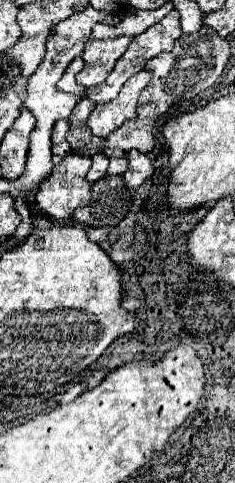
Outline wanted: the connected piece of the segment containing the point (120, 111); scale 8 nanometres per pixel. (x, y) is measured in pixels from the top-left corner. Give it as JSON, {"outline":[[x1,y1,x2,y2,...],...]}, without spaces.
{"outline":[[139,71,123,85,121,93,113,101,97,103,87,121,91,133,105,139,123,121,133,119,139,93,149,85,149,81,151,81,151,71]]}

